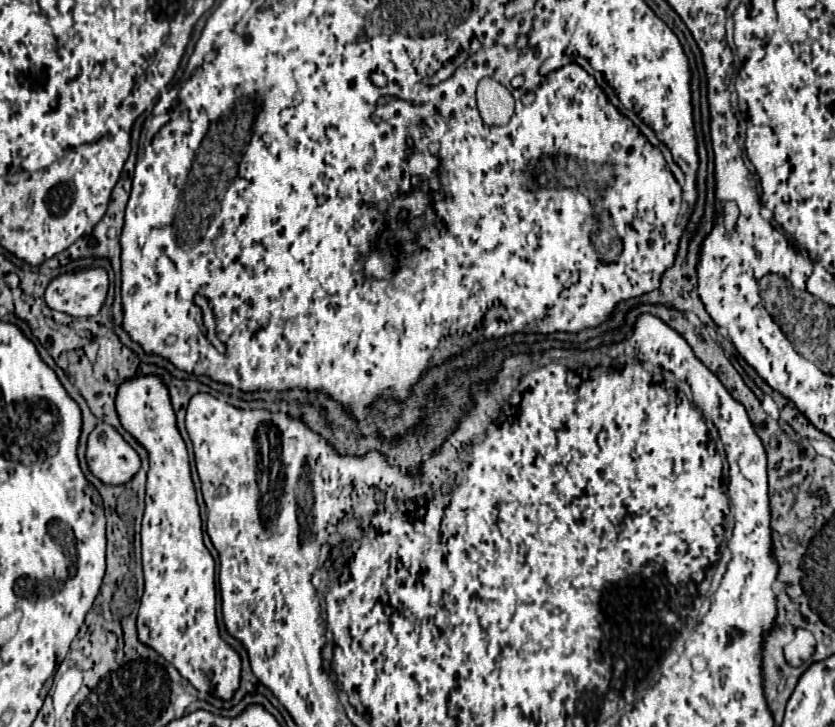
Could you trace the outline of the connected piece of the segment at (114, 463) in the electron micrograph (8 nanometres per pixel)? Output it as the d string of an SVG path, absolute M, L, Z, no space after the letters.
M100 422L88 436L88 466L104 484L122 486L136 476L142 462L120 432Z

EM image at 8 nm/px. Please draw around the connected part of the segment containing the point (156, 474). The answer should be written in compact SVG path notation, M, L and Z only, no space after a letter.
M136 374L116 392L122 426L148 450L150 472L142 520L144 594L138 612L138 640L154 648L200 692L232 700L242 678L240 654L222 640L216 622L214 560L202 542L202 522L190 478L186 444L176 426L170 392L158 374Z

